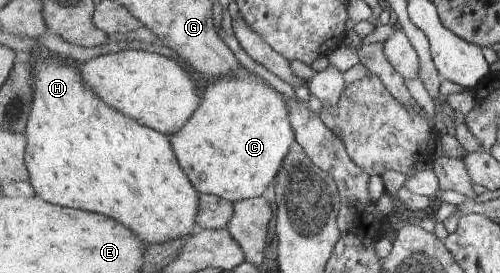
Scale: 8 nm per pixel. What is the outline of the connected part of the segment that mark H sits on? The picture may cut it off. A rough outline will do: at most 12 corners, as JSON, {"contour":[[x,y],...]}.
{"contour":[[37,62],[38,196],[144,243],[199,231],[171,138]]}

